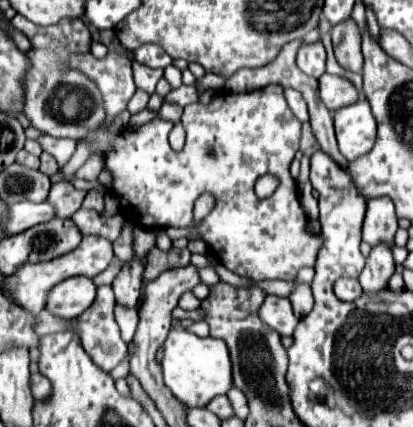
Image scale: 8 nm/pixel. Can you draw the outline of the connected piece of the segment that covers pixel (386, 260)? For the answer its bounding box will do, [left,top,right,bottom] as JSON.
[358,245,394,293]

